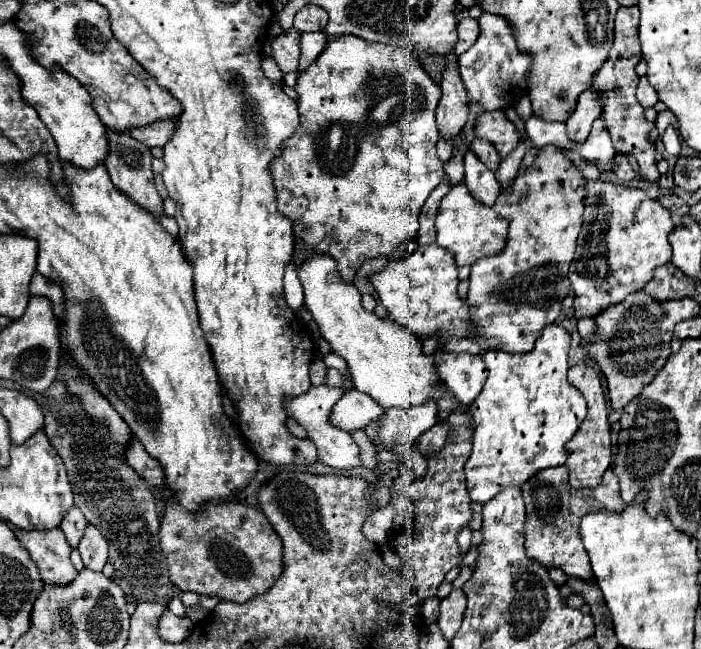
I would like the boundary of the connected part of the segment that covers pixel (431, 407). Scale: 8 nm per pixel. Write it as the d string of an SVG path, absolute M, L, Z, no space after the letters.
M428 401L420 407L390 407L378 423L378 439L374 445L382 449L414 447L418 437L436 425L436 403Z

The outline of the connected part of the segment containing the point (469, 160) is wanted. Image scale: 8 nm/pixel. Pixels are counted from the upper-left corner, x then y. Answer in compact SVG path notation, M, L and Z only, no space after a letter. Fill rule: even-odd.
M468 151L464 155L464 165L466 165L466 181L464 183L468 185L468 191L472 191L476 201L492 207L502 191L494 173L484 163L480 163L480 159L472 151Z

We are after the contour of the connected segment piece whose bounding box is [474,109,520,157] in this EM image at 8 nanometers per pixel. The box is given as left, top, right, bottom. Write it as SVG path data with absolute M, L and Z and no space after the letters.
M498 109L496 113L480 113L476 117L474 133L478 139L486 139L488 143L492 143L502 157L506 157L512 149L516 149L520 141L514 123L510 123L504 117L502 109Z

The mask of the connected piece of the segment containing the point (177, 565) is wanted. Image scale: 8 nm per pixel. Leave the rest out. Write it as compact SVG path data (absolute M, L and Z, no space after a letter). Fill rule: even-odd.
M174 495L166 501L160 545L170 569L170 581L198 595L218 597L220 601L246 603L266 593L282 573L282 541L262 511L244 503L208 505L200 515L186 513Z

